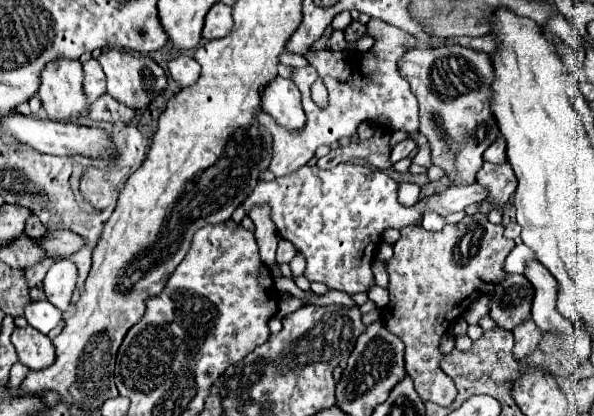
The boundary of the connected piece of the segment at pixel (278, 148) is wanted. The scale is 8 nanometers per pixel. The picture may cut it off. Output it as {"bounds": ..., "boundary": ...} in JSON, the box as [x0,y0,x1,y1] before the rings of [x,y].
{"bounds":[256,19,418,177],"boundary":[[[370,19],[366,23],[366,29],[376,41],[372,49],[368,49],[366,53],[350,53],[352,63],[354,63],[350,79],[348,81],[338,81],[332,77],[324,79],[324,85],[328,89],[326,107],[318,107],[310,97],[312,83],[318,79],[316,69],[312,65],[302,67],[302,69],[292,69],[292,77],[294,77],[296,87],[302,93],[302,105],[306,113],[306,125],[302,129],[288,131],[286,127],[278,125],[274,117],[270,117],[264,109],[256,111],[258,123],[262,123],[272,133],[270,171],[276,177],[296,173],[300,167],[304,167],[314,157],[320,145],[336,143],[340,137],[352,137],[358,125],[364,121],[372,121],[374,125],[386,127],[390,131],[406,131],[406,133],[418,131],[418,101],[412,95],[408,83],[404,79],[398,79],[398,69],[396,69],[398,59],[406,51],[418,47],[418,39],[398,27],[386,25],[382,19]]]}

